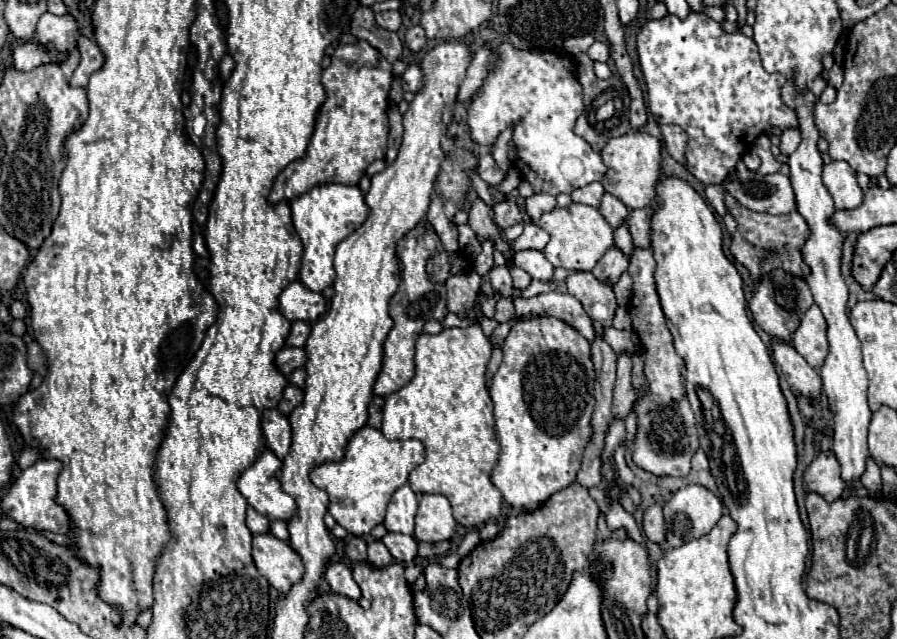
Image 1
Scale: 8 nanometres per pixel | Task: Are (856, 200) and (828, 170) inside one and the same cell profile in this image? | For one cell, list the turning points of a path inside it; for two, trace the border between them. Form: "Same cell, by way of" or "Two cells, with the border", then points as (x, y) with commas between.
Same cell, by way of (849, 188)

